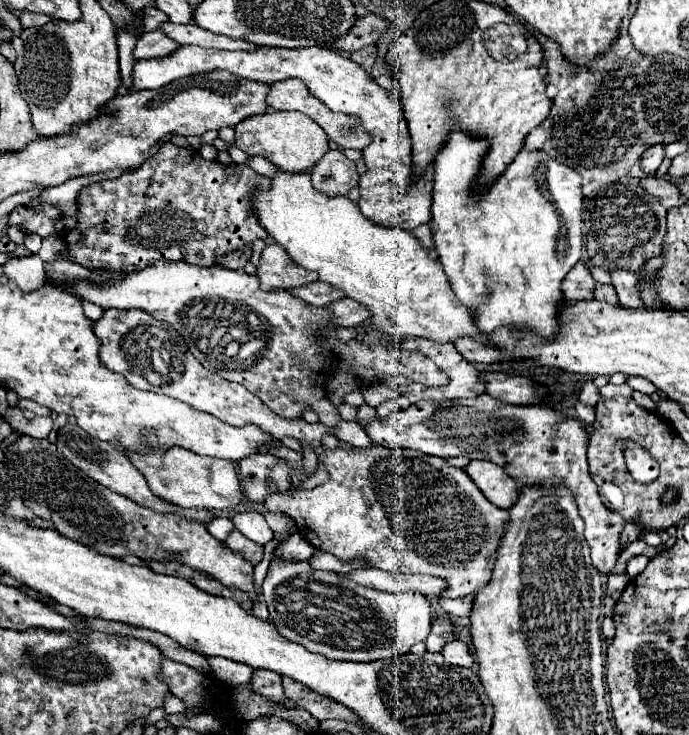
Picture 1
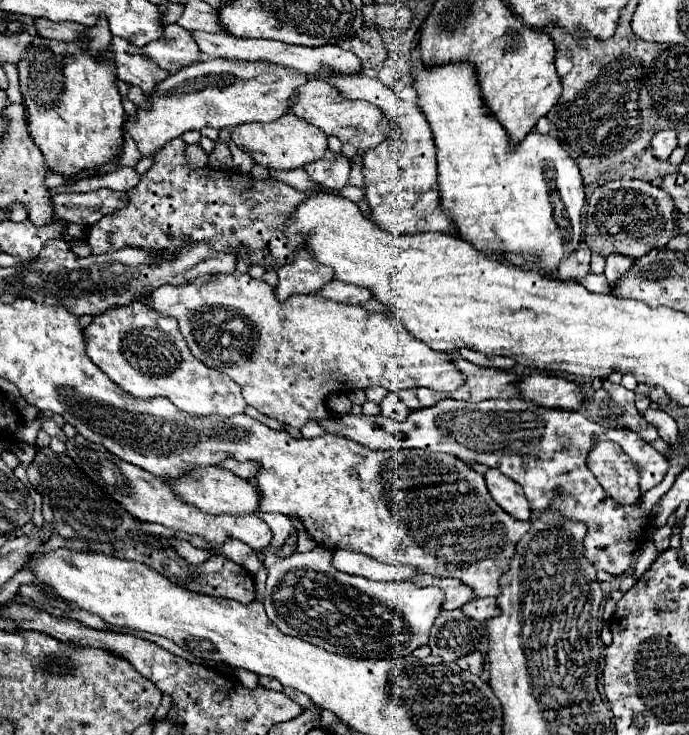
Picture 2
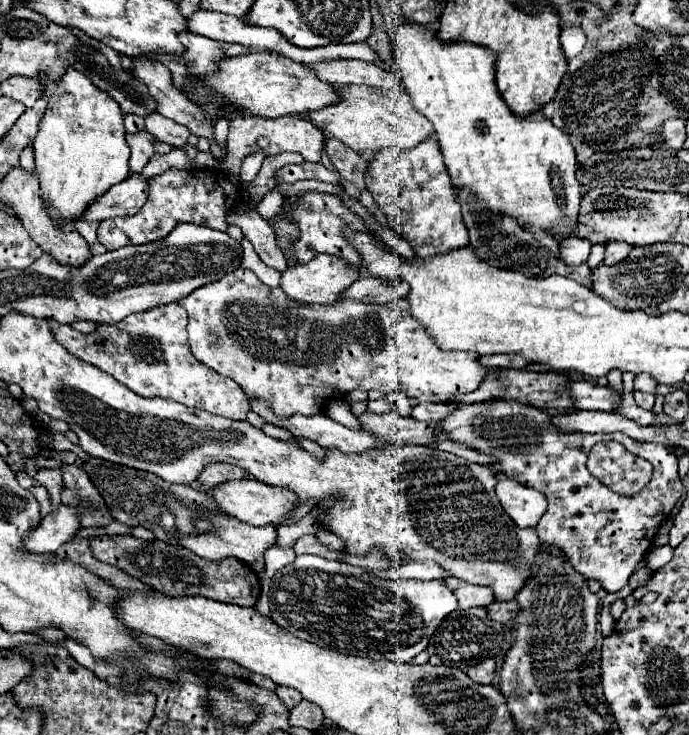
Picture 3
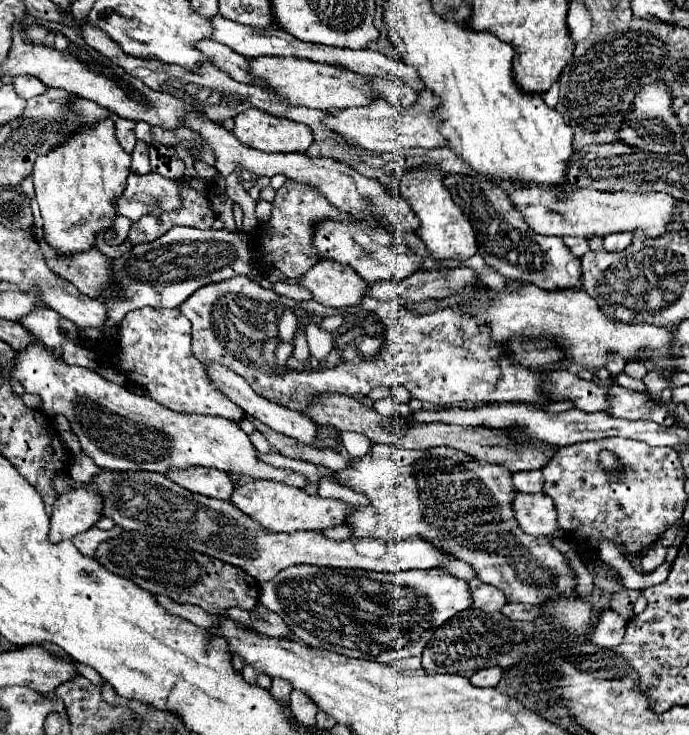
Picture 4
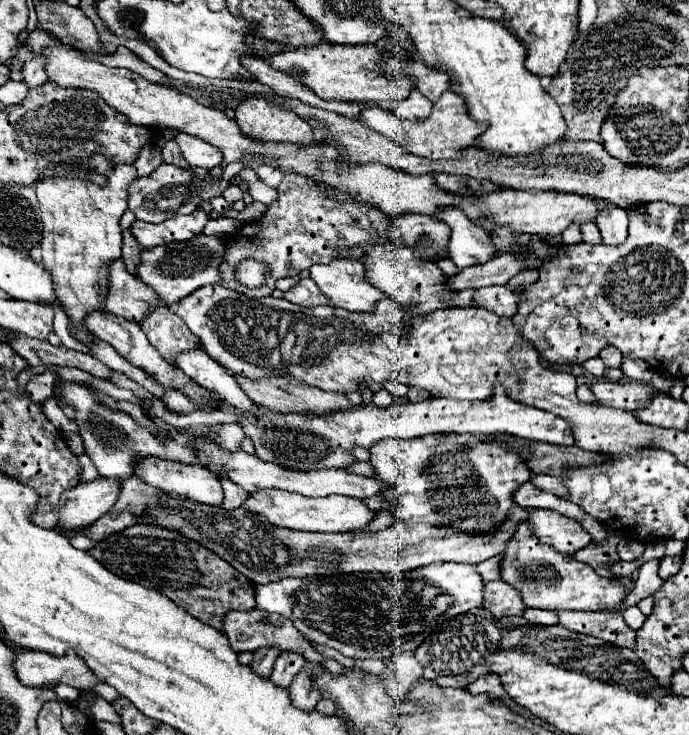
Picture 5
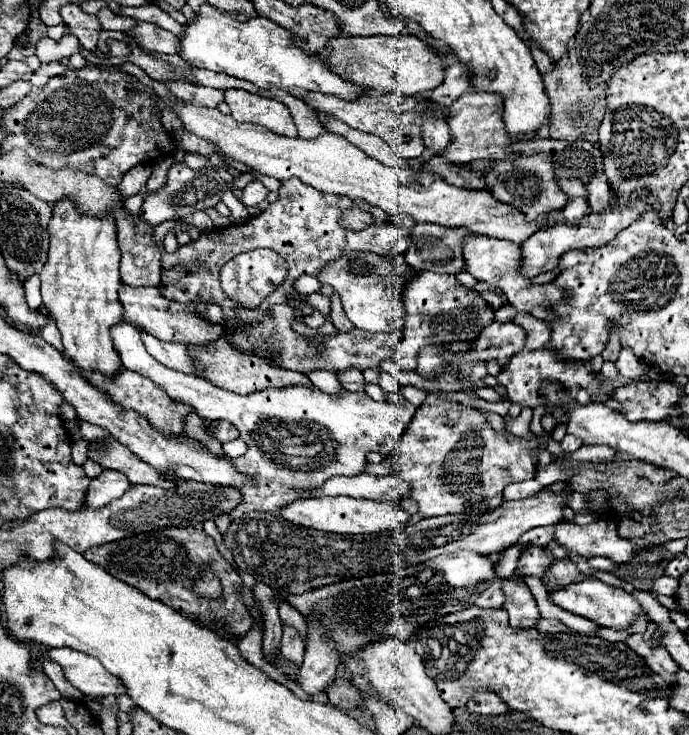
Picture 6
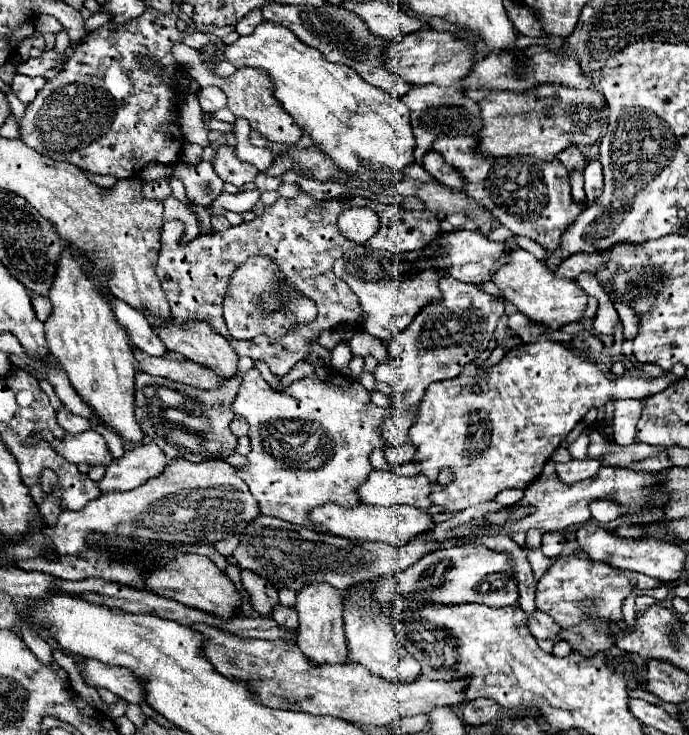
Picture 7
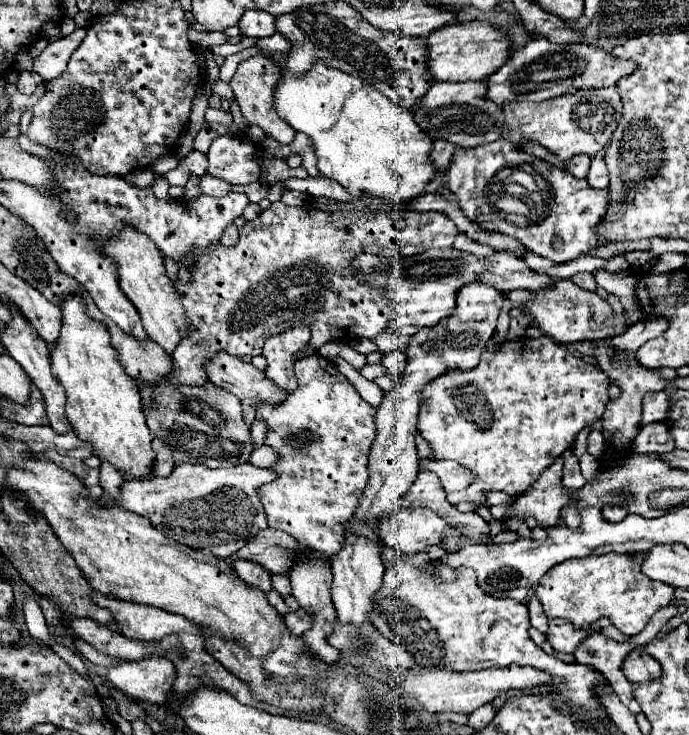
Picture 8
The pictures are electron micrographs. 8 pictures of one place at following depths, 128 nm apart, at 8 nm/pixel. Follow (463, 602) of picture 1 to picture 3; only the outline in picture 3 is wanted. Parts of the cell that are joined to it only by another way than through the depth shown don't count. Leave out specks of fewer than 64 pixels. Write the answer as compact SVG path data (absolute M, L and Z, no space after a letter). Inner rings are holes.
M494 600L486 608L488 618L490 620L496 620L500 624L506 624L508 620L512 620L516 616L516 610L518 610L518 604L514 600L510 600L510 602L498 602L498 600Z

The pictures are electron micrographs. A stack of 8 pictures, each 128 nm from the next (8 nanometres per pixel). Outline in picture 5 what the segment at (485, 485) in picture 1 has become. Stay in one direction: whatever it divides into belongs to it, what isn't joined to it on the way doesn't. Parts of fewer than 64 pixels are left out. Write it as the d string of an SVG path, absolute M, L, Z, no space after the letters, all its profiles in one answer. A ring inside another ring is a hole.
M528 508L528 524L534 536L564 554L574 554L592 542L580 522L556 514L556 510L550 508Z

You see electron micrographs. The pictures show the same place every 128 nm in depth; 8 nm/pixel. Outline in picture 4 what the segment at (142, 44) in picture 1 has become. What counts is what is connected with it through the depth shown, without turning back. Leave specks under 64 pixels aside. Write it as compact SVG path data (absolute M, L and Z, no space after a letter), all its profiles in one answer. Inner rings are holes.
M198 40L196 48L200 48L200 52L204 52L204 56L218 70L226 72L236 82L250 82L252 84L252 76L248 74L248 58L240 56L232 48L220 44L220 42L214 42L214 40Z

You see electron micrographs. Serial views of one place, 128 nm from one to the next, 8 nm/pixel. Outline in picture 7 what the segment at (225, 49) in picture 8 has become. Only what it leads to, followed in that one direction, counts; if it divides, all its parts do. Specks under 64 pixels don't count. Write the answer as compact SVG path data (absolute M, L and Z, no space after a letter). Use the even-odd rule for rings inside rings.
M182 32L182 42L188 44L188 46L192 46L192 48L196 48L196 50L200 50L200 48L204 48L206 42L210 42L210 40L208 40L208 36L202 34L202 32L196 32L196 34L186 34L186 32Z

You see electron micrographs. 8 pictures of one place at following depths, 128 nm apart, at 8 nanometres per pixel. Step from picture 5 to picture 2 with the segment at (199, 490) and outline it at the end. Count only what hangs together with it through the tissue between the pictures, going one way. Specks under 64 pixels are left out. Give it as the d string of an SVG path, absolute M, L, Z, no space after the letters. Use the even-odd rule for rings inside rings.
M226 458L220 466L232 470L236 476L240 476L240 478L244 478L244 480L252 480L252 478L256 476L256 472L260 472L260 464L252 464L252 460L238 462L238 460L234 460L234 458Z

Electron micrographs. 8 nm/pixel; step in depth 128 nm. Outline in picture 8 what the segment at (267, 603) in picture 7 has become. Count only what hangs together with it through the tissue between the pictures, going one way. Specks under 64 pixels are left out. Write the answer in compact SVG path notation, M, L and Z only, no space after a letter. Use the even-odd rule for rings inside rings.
M236 560L234 564L234 570L236 574L250 586L256 586L264 592L270 592L272 590L272 578L270 578L270 572L264 570L260 564L254 564L254 562L248 562L248 560Z

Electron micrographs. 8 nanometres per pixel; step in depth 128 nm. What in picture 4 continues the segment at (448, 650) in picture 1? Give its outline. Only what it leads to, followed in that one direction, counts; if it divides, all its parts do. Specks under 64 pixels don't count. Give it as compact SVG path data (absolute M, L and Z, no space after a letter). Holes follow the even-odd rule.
M492 666L492 668L478 670L478 672L470 678L470 682L472 682L474 686L496 686L496 684L500 682L500 678L502 678L502 668Z

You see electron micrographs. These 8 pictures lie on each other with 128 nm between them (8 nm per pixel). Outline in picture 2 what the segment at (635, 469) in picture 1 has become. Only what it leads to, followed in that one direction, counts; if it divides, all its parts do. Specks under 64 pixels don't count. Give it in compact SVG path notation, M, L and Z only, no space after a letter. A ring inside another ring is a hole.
M512 398L512 400L484 400L484 402L458 402L458 400L440 400L434 406L428 408L416 408L410 412L408 420L396 422L388 420L386 416L354 416L354 414L344 414L342 418L332 418L332 420L322 420L320 426L326 432L332 434L342 434L348 440L354 440L370 450L400 450L400 448L422 448L430 452L444 452L452 454L460 460L474 460L480 464L486 464L488 468L500 470L504 476L512 478L524 488L524 494L530 502L530 508L534 512L542 512L548 508L560 510L562 516L572 518L572 520L582 520L588 526L588 534L584 538L584 556L594 564L596 570L604 570L608 574L622 574L630 568L632 552L644 544L644 534L648 532L648 514L640 506L622 506L616 504L598 484L594 476L590 476L590 470L586 468L586 456L590 448L600 442L600 440L616 440L624 452L637 464L640 473L641 495L654 488L656 484L662 482L662 478L668 472L668 460L660 456L648 442L644 442L638 434L626 430L626 428L612 428L608 424L598 424L590 420L588 416L574 412L574 410L554 410L554 408L544 408L530 404L528 400L522 398Z

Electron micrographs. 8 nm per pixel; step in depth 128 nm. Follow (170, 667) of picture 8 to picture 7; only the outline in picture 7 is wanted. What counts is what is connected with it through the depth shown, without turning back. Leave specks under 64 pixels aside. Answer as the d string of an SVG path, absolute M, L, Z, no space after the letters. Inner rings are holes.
M76 660L76 666L88 686L106 688L126 702L140 704L144 700L144 688L132 672L126 672L124 668L116 666L106 666L98 660Z

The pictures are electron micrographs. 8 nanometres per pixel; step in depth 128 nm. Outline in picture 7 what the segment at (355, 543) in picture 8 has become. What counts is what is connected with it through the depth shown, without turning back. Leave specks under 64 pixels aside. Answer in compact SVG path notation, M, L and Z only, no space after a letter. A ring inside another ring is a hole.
M350 586L344 596L344 632L348 640L350 660L362 664L364 668L368 668L368 672L390 682L412 682L422 676L420 662L412 654L408 654L402 644L398 644L398 636L390 620L380 612L370 594L358 590L356 586Z

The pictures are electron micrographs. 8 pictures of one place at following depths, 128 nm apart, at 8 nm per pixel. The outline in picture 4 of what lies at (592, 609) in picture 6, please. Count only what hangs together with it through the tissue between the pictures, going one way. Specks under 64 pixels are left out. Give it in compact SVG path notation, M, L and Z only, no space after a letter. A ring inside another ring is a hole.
M372 444L370 452L362 458L352 458L348 468L340 470L340 472L334 472L334 478L352 488L354 492L360 492L364 494L370 504L366 506L356 506L348 516L346 516L346 524L352 528L352 538L384 538L384 540L406 540L406 538L412 538L412 536L424 536L424 540L432 540L432 544L440 544L440 548L444 548L446 552L452 552L452 558L456 560L462 560L466 564L470 564L476 572L476 578L484 580L484 584L490 584L490 586L496 586L504 592L506 600L508 602L528 602L528 604L540 604L552 596L558 596L558 594L566 594L568 592L574 592L576 588L576 580L574 580L574 572L568 568L568 560L564 554L560 554L556 548L550 546L550 540L548 538L534 538L534 536L528 536L524 532L520 532L520 526L516 524L514 520L514 514L512 514L512 508L510 508L510 502L512 502L512 494L516 492L514 484L512 484L512 478L510 478L510 470L504 468L504 466L498 466L498 464L480 464L476 462L474 458L470 458L468 454L462 454L458 450L452 450L448 446L438 446L438 448L426 448L426 450L406 450L402 446L396 446L396 444Z

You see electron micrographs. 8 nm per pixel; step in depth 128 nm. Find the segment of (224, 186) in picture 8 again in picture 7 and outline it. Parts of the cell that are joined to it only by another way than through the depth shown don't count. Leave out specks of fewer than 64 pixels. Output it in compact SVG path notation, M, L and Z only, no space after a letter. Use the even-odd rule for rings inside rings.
M180 162L172 168L172 178L184 184L190 204L202 208L210 208L212 202L222 194L224 186L224 182L220 180L220 176L216 176L210 162L200 162L198 166Z

